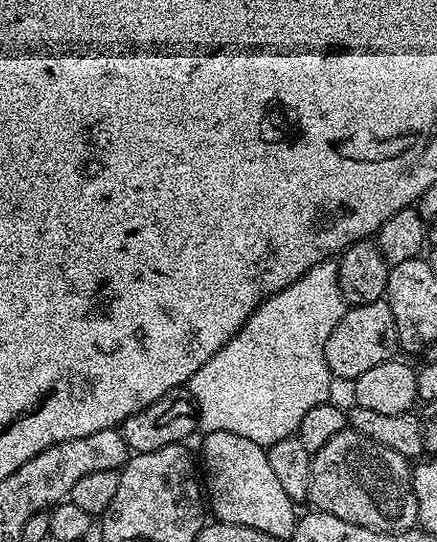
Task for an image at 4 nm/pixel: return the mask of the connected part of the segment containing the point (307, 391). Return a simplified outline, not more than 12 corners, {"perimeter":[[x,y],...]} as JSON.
{"perimeter":[[336,259],[266,296],[187,387],[262,446],[330,399]]}

